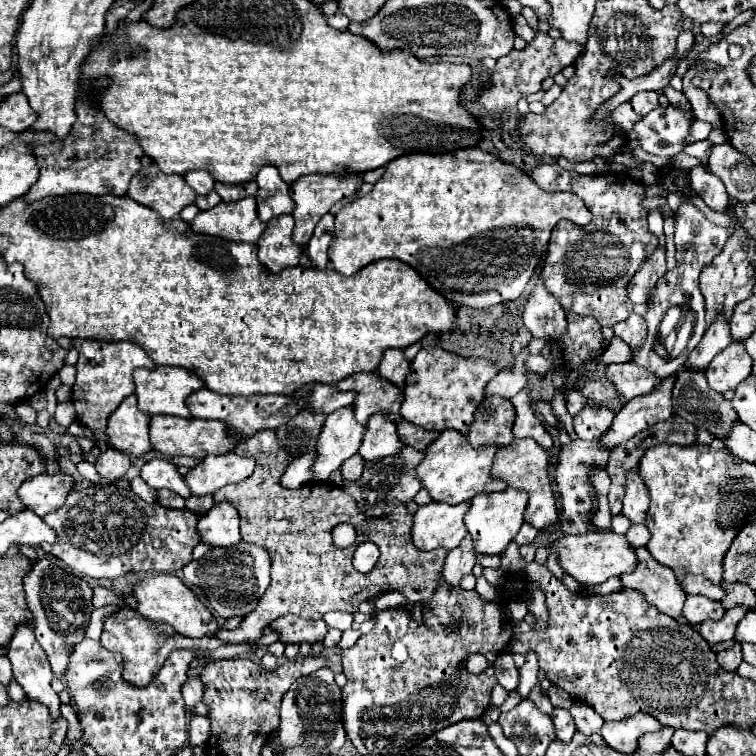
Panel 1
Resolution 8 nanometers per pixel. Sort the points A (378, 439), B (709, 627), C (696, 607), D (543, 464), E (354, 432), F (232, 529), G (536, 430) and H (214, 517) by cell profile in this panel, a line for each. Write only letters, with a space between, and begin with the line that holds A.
A
B
C
D
E
F H
G

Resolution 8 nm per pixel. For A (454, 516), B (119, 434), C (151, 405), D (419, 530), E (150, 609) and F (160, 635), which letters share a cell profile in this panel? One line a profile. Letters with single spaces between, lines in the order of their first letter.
A D
B
C
E
F

